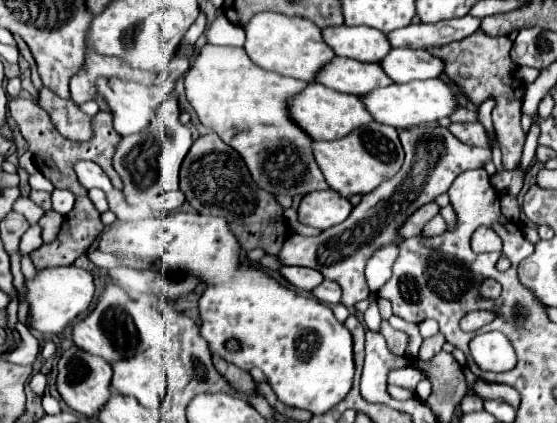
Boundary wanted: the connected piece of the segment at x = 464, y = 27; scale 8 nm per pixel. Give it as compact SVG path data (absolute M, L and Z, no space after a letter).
M465 16L449 22L437 22L437 24L409 24L405 28L393 30L387 34L387 40L391 46L403 46L403 48L431 48L431 46L445 46L455 40L467 38L475 30L479 30L481 18Z

